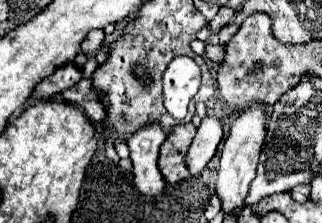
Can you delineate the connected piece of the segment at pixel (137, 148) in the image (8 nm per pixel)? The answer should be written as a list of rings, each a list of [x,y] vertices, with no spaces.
[[[148,123],[128,139],[134,183],[140,193],[160,195],[164,191],[166,183],[158,171],[158,149],[164,139],[166,133],[162,131],[160,123]]]

